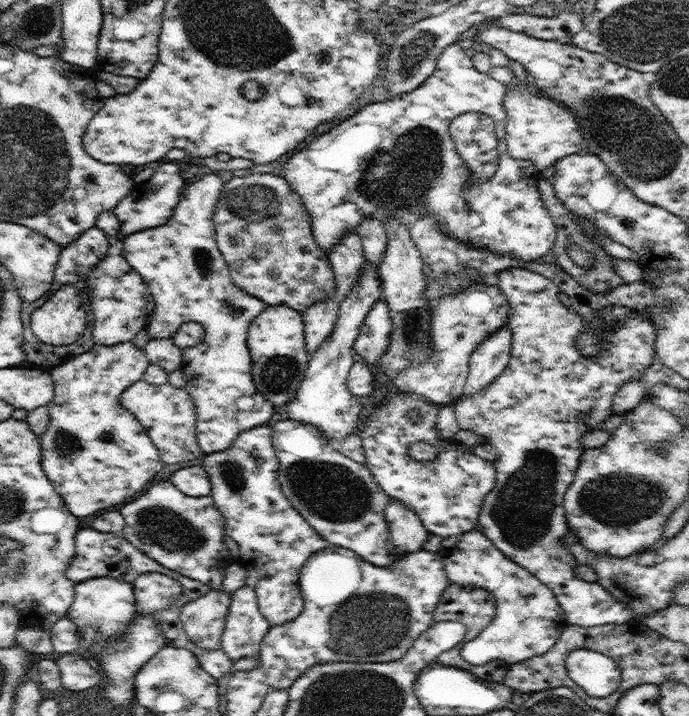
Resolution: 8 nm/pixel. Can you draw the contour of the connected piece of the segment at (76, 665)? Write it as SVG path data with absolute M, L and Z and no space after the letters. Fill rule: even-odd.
M66 654L55 661L60 671L64 690L86 690L105 683L104 674L99 668L94 664L87 665L81 657Z

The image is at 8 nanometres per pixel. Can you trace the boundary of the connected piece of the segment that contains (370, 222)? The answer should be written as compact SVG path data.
M364 217L364 221L360 221L356 232L362 240L365 258L372 263L374 269L378 270L386 251L386 241L388 241L382 221L376 217Z

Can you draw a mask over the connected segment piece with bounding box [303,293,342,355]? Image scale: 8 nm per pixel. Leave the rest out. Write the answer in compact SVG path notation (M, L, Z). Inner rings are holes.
M335 293L303 312L306 350L312 355L331 334L338 320L341 297Z

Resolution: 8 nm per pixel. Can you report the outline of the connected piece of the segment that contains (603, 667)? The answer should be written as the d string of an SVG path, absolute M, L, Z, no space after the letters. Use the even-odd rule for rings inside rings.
M574 649L566 657L566 668L571 680L588 695L608 696L620 686L621 667L601 652Z

